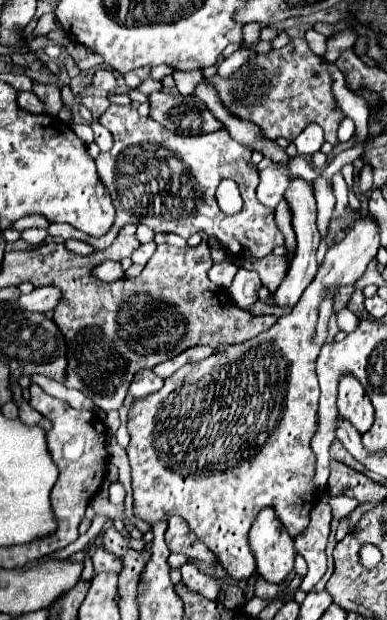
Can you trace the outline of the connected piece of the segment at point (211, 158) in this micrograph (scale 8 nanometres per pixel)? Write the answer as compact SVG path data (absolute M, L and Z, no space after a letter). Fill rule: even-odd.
M114 104L100 116L100 124L114 136L114 146L98 154L96 168L100 180L112 194L116 220L102 238L70 232L70 224L50 224L50 236L62 240L76 238L92 244L96 250L104 250L114 242L124 224L136 222L150 226L154 232L174 232L182 238L190 238L192 234L216 238L226 252L238 258L264 258L272 254L276 246L284 244L284 236L274 222L274 210L262 206L256 198L258 170L250 162L252 150L232 140L226 128L202 136L180 136L162 128L162 124L154 122L150 116L142 118L134 106ZM224 178L238 184L244 200L242 212L236 216L226 216L216 204L214 192Z

